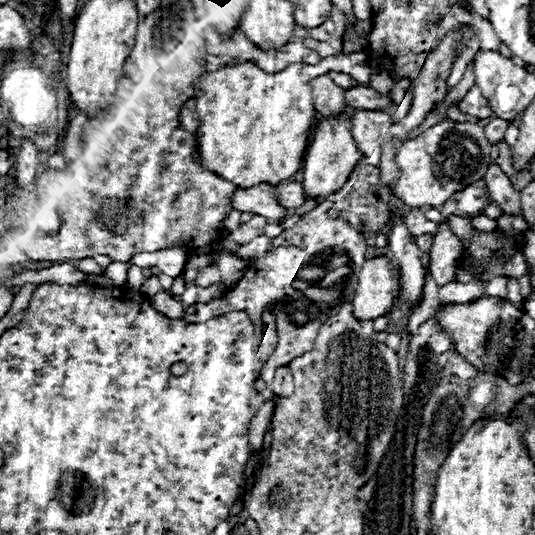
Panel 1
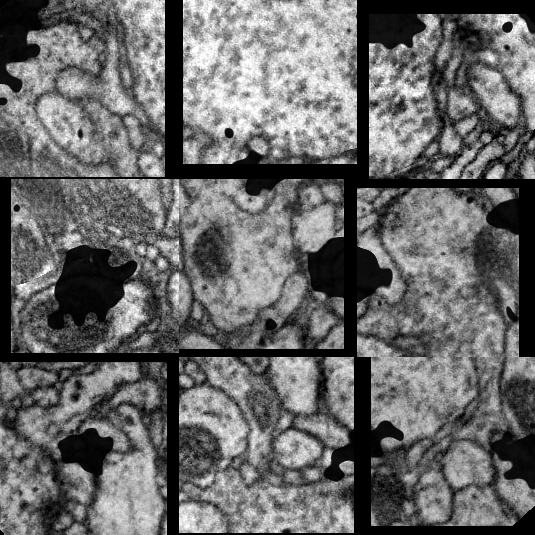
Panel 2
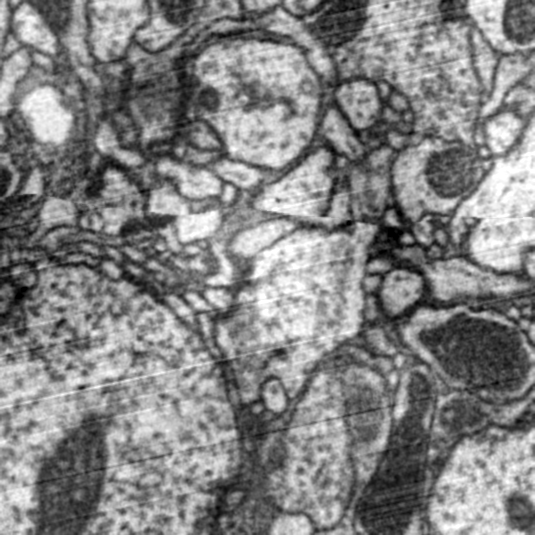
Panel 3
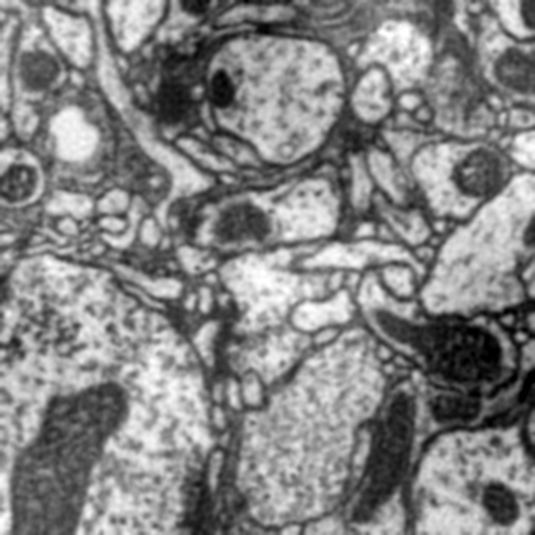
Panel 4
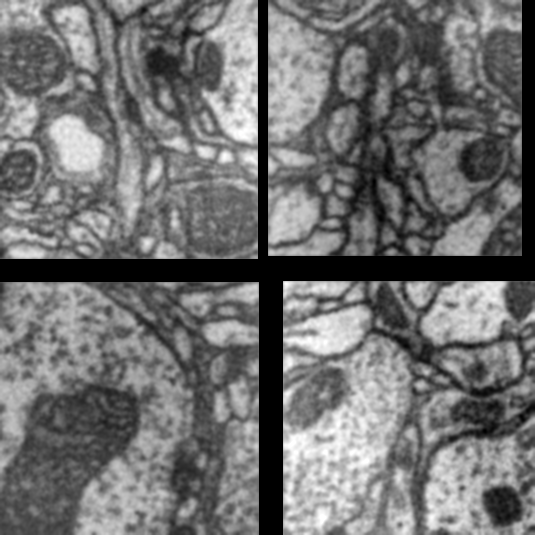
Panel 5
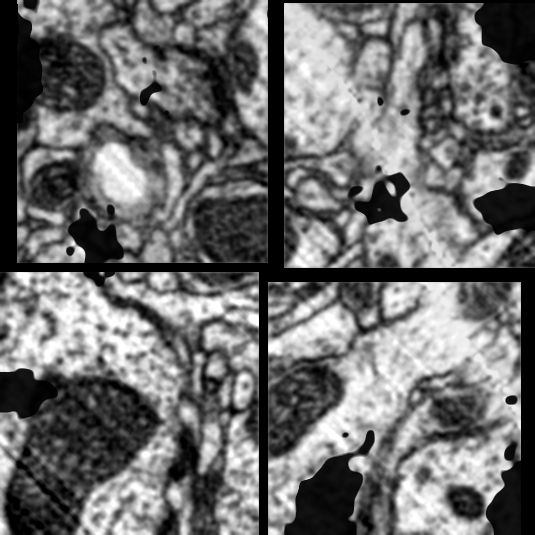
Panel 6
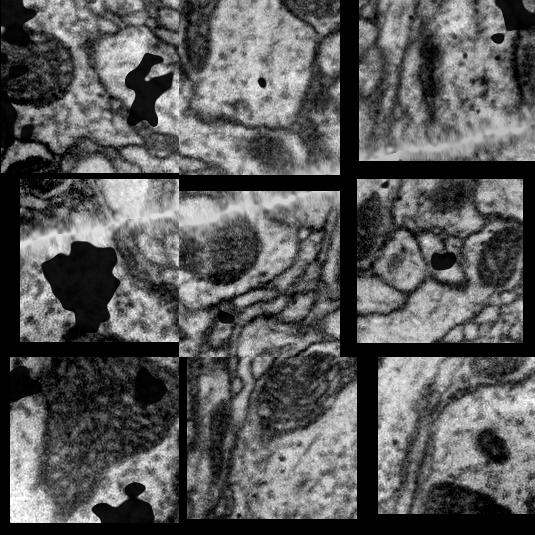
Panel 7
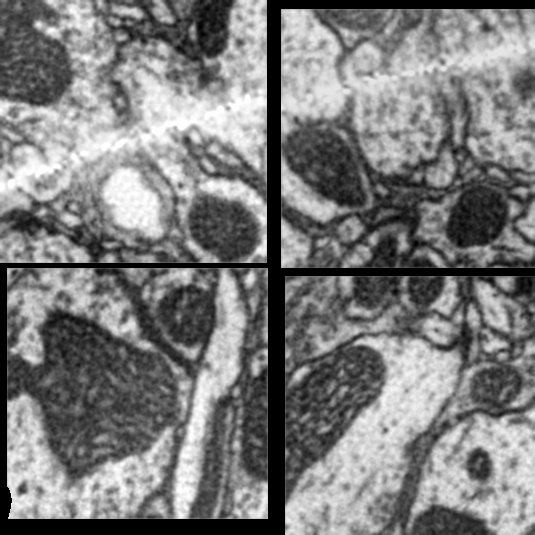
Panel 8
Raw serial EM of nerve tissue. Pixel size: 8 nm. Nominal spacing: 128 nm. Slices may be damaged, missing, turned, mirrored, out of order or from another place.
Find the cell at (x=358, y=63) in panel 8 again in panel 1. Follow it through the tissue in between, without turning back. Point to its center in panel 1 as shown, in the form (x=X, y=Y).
(x=372, y=131)

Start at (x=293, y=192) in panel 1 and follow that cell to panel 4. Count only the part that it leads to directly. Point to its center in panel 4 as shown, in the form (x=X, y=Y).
(x=201, y=153)

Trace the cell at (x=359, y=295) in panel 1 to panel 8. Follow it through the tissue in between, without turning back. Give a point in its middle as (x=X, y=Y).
(x=431, y=284)

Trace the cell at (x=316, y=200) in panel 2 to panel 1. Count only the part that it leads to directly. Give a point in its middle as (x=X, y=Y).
(x=209, y=276)

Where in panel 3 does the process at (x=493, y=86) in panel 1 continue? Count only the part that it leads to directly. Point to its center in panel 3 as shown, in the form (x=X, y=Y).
(x=504, y=131)

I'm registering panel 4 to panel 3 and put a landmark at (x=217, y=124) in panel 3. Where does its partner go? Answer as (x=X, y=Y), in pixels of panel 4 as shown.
(x=232, y=124)

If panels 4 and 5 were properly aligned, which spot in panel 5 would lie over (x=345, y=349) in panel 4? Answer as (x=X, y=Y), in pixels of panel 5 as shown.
(x=360, y=362)

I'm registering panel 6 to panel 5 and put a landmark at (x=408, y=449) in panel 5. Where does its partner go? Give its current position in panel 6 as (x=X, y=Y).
(x=384, y=457)

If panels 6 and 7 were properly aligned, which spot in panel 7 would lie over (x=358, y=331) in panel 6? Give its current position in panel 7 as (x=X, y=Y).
(x=363, y=293)

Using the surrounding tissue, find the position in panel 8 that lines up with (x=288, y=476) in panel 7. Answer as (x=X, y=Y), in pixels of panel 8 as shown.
(x=297, y=499)

